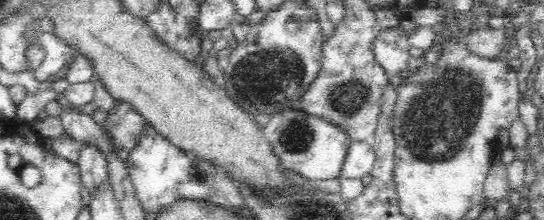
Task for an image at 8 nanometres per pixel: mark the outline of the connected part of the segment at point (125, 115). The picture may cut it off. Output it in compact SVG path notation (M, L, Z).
M117 103L117 110L105 121L106 130L114 139L116 156L125 164L131 150L136 146L137 134L147 123L139 113L133 112L129 105Z

